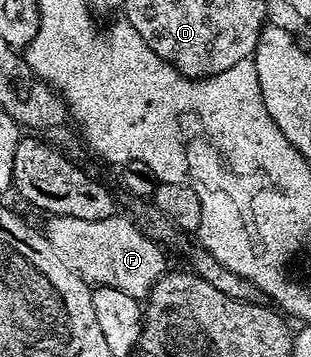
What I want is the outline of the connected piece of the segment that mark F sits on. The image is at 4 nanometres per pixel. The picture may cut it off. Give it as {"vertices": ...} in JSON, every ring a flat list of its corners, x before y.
{"vertices":[[56,214,46,219,45,233,57,256,92,287,117,288,140,300,146,299,157,280,165,272,164,247,145,236,130,217,116,216,109,220,77,220,77,216]]}

